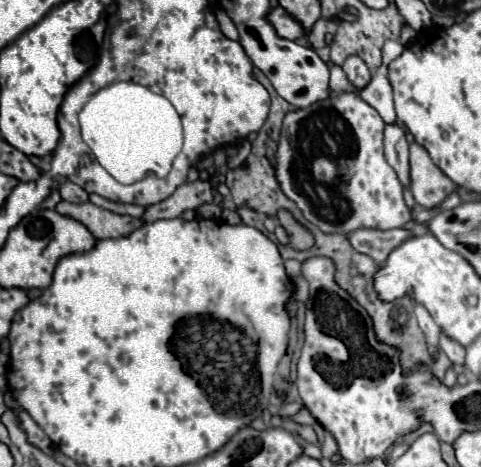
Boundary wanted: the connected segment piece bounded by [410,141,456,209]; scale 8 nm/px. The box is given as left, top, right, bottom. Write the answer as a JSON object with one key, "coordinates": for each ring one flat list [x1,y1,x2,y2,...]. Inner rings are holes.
{"coordinates":[[416,141,410,143,410,189,418,205,432,209,442,203,456,185,430,159,428,151]]}

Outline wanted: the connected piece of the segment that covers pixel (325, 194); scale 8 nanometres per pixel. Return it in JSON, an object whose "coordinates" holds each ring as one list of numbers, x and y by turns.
{"coordinates":[[356,93,332,95,326,101,318,101,286,115,276,153,276,177,282,191,298,205,304,217,324,233,352,233,362,227,396,229,404,227,412,219,402,197,404,187,384,157,384,125,386,123,380,119,378,111]]}

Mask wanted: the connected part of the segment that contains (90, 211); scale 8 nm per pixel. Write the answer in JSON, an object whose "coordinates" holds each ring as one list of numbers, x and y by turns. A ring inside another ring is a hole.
{"coordinates":[[60,201,56,205,56,211,60,215,72,217,72,219,80,221,82,225,86,225,88,231,96,239,124,237,132,229,136,229,136,227,142,225,142,219,134,219,134,227,132,227,132,217,128,217,128,215,116,215,112,211,96,207,94,203,68,203,68,201]]}

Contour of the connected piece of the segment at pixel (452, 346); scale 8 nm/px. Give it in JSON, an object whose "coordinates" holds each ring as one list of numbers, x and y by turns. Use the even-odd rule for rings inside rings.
{"coordinates":[[440,333,440,347,454,365,464,363,464,347,460,343,456,343,454,339,448,339,444,333]]}

